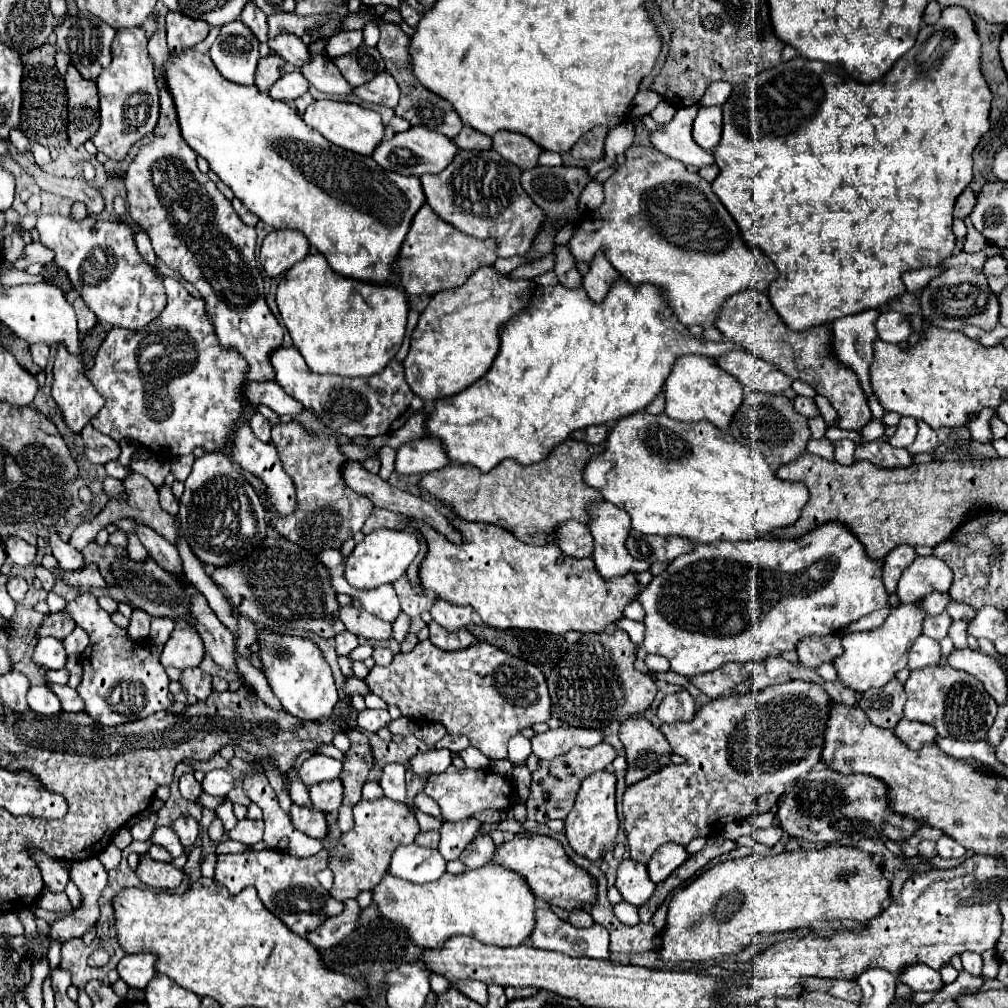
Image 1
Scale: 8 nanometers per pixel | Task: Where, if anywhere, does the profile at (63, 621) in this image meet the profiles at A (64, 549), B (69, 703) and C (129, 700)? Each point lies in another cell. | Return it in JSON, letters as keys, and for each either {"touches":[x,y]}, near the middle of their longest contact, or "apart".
{"A":"apart","B":"apart","C":{"touches":[70,616]}}

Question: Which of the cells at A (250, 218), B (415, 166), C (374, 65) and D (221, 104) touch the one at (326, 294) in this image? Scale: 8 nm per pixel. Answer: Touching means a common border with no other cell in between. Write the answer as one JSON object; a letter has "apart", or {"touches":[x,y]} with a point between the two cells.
{"A":"apart","B":"apart","C":"apart","D":{"touches":[349,276]}}

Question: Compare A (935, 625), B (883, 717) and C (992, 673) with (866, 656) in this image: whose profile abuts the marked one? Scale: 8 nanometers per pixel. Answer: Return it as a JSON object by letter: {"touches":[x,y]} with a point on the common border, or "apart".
{"A":{"touches":[921,625]},"B":{"touches":[877,686]},"C":"apart"}

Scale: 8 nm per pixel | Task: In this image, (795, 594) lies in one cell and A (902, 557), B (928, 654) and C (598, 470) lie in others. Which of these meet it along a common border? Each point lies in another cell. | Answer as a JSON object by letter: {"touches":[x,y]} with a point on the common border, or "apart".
{"A":{"touches":[882,579]},"B":"apart","C":{"touches":[731,540]}}

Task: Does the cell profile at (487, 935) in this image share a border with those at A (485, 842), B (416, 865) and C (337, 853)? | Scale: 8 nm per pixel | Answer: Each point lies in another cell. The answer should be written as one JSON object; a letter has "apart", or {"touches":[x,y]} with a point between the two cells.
{"A":{"touches":[478,867]},"B":{"touches":[412,881]},"C":{"touches":[380,880]}}

